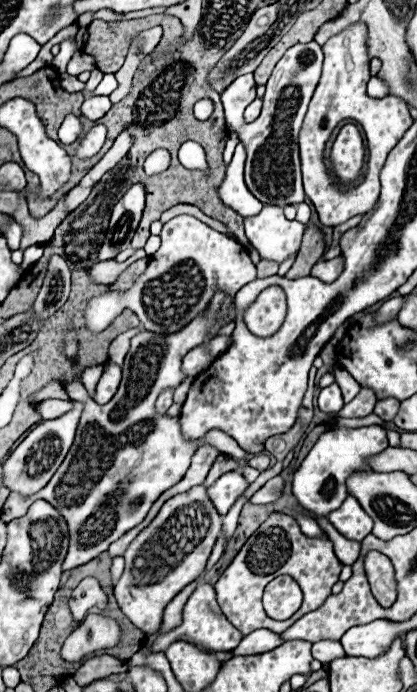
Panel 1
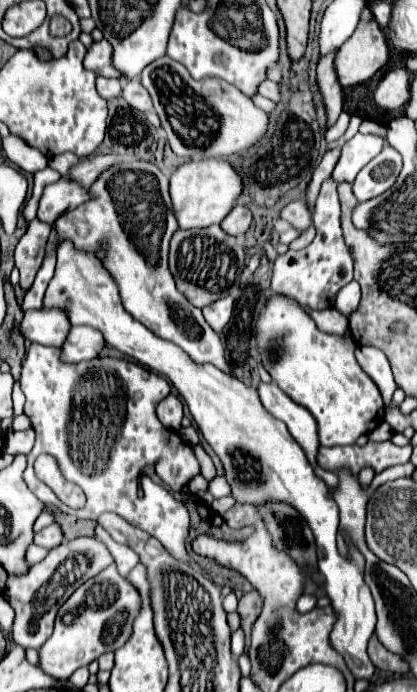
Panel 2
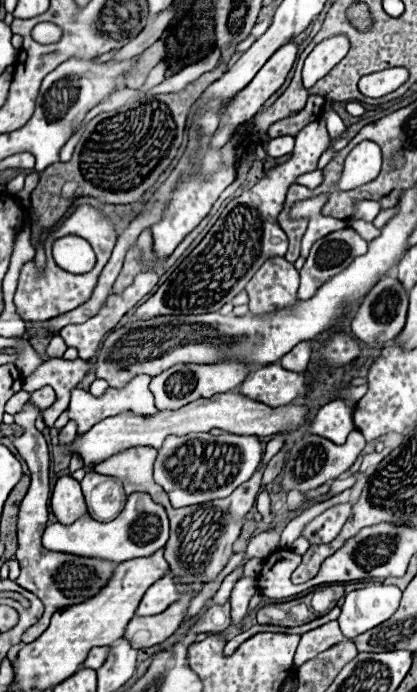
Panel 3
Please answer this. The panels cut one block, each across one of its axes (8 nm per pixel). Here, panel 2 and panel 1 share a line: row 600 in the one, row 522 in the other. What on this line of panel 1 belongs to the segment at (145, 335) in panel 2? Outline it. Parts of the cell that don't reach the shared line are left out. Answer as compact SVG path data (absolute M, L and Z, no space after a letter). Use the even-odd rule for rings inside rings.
M348 496L338 510L330 512L328 520L344 538L356 542L362 542L364 536L368 536L374 526L372 518L362 510L362 506L354 496Z

